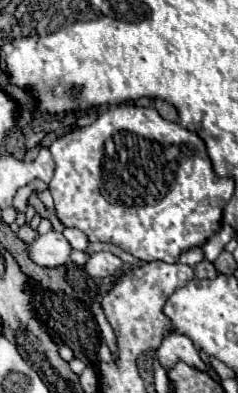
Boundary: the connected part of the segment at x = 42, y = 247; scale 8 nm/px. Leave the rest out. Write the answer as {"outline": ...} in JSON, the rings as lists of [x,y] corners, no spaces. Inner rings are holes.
{"outline":[[[49,231],[45,235],[39,235],[33,243],[27,245],[29,257],[37,265],[43,265],[43,267],[65,265],[69,261],[69,251],[71,251],[71,245],[57,231]]]}

